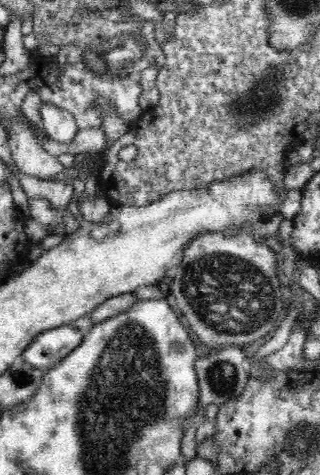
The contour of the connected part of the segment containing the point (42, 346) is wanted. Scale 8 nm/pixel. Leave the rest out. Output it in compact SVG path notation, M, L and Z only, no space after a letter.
M62 325L40 333L28 346L21 358L38 369L48 370L66 358L84 340L84 331L72 326Z

